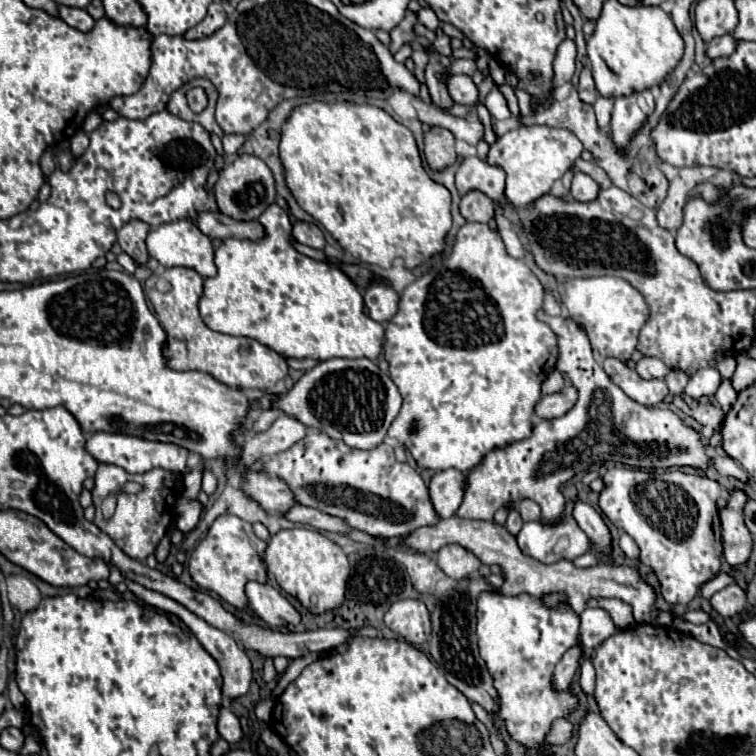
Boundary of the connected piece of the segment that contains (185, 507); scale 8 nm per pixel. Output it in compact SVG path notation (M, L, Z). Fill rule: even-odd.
M179 499L177 503L177 511L179 511L179 519L177 519L177 529L183 533L189 533L201 515L201 505L199 501L189 501L189 499Z

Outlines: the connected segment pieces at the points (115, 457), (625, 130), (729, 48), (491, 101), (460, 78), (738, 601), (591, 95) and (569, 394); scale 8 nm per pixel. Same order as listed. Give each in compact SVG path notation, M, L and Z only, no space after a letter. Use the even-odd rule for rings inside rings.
M95 433L87 441L87 451L99 461L99 463L111 463L119 465L129 473L145 473L153 467L163 467L165 471L171 471L173 474L181 474L183 477L186 473L186 462L190 454L189 451L183 451L183 447L175 447L173 443L155 443L147 439L139 439L135 435L111 435L111 433Z
M635 91L635 95L623 95L615 99L615 109L611 115L609 133L617 145L617 149L625 149L633 137L633 133L645 123L647 115L651 115L655 103L651 91Z
M721 35L719 39L713 39L707 49L705 49L705 55L709 59L717 59L717 57L729 57L733 51L735 51L735 39L733 35Z
M493 87L491 93L485 97L485 105L487 109L491 111L491 115L495 119L509 119L511 113L509 113L509 107L507 107L507 101L503 97L503 93L499 91L499 87Z
M451 75L447 79L447 87L449 87L449 93L453 97L455 103L459 105L465 105L465 107L473 107L479 99L479 89L477 85L473 83L473 79L469 75Z
M729 585L721 591L717 591L713 597L711 597L711 605L715 611L719 611L723 617L733 617L733 615L739 615L747 609L747 593L737 585Z
M583 69L581 71L581 77L579 77L579 85L577 85L577 91L579 91L579 97L581 101L585 103L595 103L597 101L597 89L595 89L595 83L593 83L593 75L591 75L591 69Z
M567 385L567 387L565 387L563 391L559 391L559 393L543 395L541 401L539 401L537 407L535 407L535 413L537 413L537 417L543 417L543 419L561 417L561 415L565 415L565 413L575 405L575 399L577 399L575 387Z

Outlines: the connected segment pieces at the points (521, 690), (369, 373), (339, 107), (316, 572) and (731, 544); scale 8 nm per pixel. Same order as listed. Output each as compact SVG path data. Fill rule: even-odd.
M489 591L479 595L479 601L477 601L479 651L493 677L493 687L499 693L499 709L497 713L493 713L493 717L501 719L509 737L521 743L527 755L535 755L539 751L549 753L551 745L545 741L545 737L551 731L551 723L559 717L567 717L571 711L577 709L577 703L579 703L577 695L571 689L557 691L551 683L555 665L559 663L561 655L577 643L577 635L579 635L579 615L571 609L569 603L547 607L539 597L533 597L533 595L505 597L501 593L489 593Z
M327 359L303 373L289 391L277 395L267 393L251 401L251 409L267 411L273 407L349 447L373 449L383 443L391 421L397 417L401 395L391 377L371 359Z
M321 101L301 105L283 125L279 155L285 167L287 187L297 203L361 263L389 269L393 261L401 257L405 269L415 269L445 251L445 237L453 225L451 193L445 185L427 175L413 133L383 109Z
M297 527L275 533L265 551L265 565L277 579L279 587L295 597L313 615L341 607L345 601L345 587L349 577L347 555L337 543L313 529Z
M733 489L727 497L727 507L719 511L721 515L721 537L725 547L725 559L733 569L743 569L751 555L753 539L743 523L743 507L749 501L743 489Z

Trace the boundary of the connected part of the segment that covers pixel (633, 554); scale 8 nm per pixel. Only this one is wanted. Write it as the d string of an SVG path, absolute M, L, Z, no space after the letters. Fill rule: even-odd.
M623 533L623 535L619 537L619 545L621 545L623 553L625 553L629 559L639 559L639 547L637 547L637 543L635 543L627 533Z

